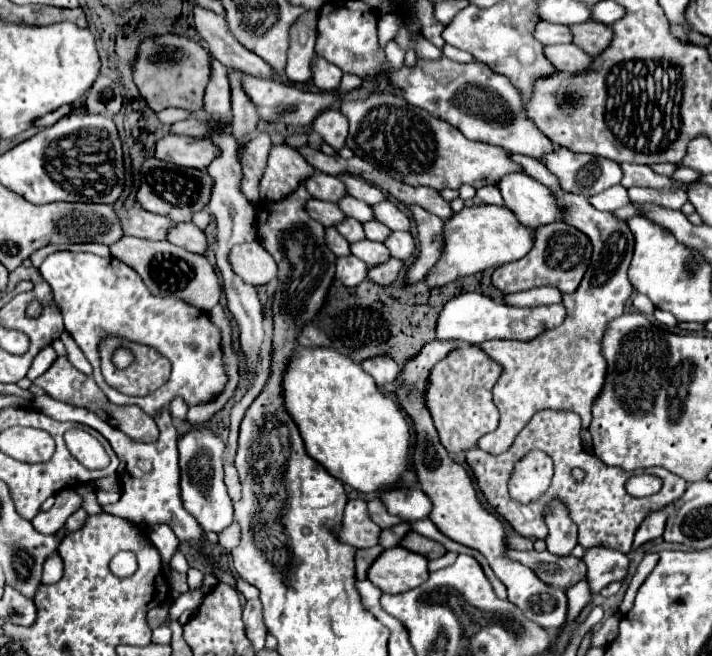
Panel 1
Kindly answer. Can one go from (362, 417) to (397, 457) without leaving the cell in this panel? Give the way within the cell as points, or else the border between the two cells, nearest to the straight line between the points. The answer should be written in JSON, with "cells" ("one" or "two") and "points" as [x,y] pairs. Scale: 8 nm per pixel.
{"cells":"one","points":[[389,437]]}

